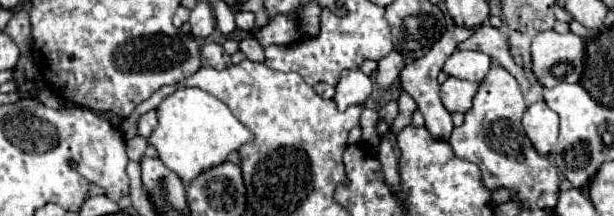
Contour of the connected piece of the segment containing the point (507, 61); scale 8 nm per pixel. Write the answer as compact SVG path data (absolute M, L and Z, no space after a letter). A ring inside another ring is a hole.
M484 21L474 33L472 37L468 37L466 41L458 43L458 49L476 49L482 53L488 53L496 63L500 63L502 67L506 67L520 83L522 93L526 95L530 91L530 81L524 75L524 71L514 63L510 51L508 51L508 37L504 31L492 27L488 21Z

